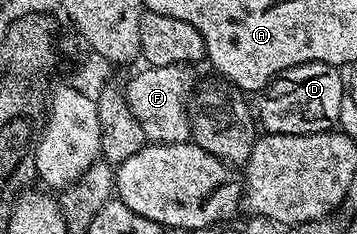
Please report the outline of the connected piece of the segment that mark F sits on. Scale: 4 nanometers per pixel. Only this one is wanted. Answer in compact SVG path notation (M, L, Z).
M175 64L174 66L158 66L153 68L151 66L141 67L141 72L129 82L128 88L123 89L124 96L128 99L128 105L130 110L134 110L134 118L138 118L138 122L142 122L142 130L144 131L145 141L151 142L153 144L183 144L192 135L192 122L190 119L190 108L186 103L186 96L184 100L184 72L185 69L181 65Z

